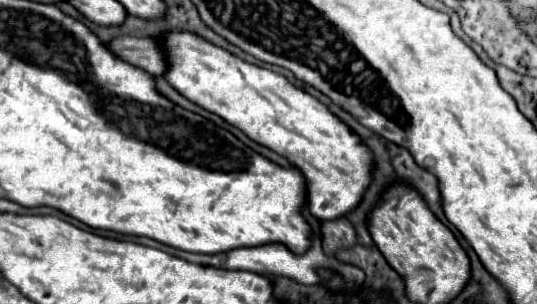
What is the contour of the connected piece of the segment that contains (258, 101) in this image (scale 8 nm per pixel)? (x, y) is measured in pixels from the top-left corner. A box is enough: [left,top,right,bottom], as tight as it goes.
[156,30,372,220]

